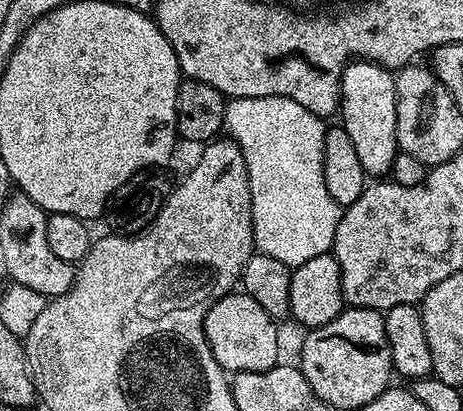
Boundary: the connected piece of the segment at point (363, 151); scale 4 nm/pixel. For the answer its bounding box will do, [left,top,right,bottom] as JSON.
[341,61,399,177]

